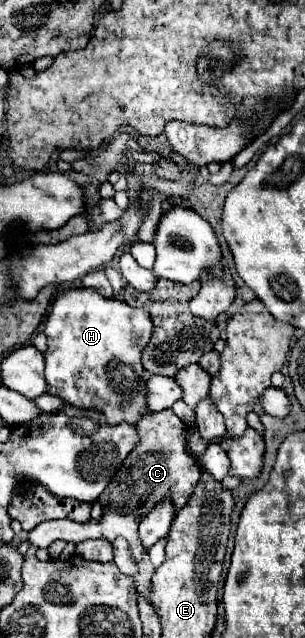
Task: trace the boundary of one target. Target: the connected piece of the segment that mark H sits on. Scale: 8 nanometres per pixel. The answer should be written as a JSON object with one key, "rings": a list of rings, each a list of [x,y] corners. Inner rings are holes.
{"rings":[[[70,289],[56,297],[44,333],[48,337],[44,359],[50,395],[74,407],[104,413],[108,425],[122,421],[136,425],[148,413],[148,373],[142,367],[142,349],[152,335],[152,319],[144,309],[106,299],[94,289]]]}

